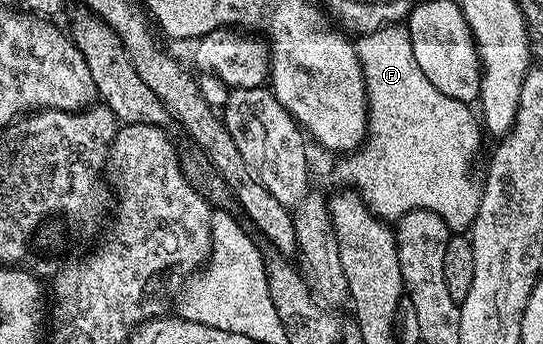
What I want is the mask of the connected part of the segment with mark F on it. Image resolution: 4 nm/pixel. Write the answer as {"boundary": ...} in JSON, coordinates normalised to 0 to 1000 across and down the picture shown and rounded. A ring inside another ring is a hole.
{"boundary":[[[744,70],[707,73],[703,84],[692,84],[681,96],[663,99],[656,110],[657,169],[665,186],[669,206],[669,230],[672,233],[672,297],[680,302],[680,358],[672,381],[672,407],[650,436],[648,445],[637,445],[626,459],[628,468],[615,485],[613,503],[630,529],[630,541],[641,544],[652,561],[659,561],[669,578],[669,590],[694,631],[707,637],[711,645],[729,645],[744,619],[755,619],[766,608],[785,608],[786,613],[801,613],[827,654],[829,669],[856,672],[866,663],[875,637],[875,625],[882,613],[882,590],[886,587],[886,538],[871,515],[864,515],[864,477],[871,468],[871,453],[878,445],[878,427],[890,401],[888,378],[882,372],[880,343],[875,337],[873,320],[862,302],[845,297],[843,288],[831,288],[829,279],[816,276],[814,265],[805,265],[794,247],[792,233],[779,218],[772,192],[764,183],[762,151],[757,137],[757,113]]]}

